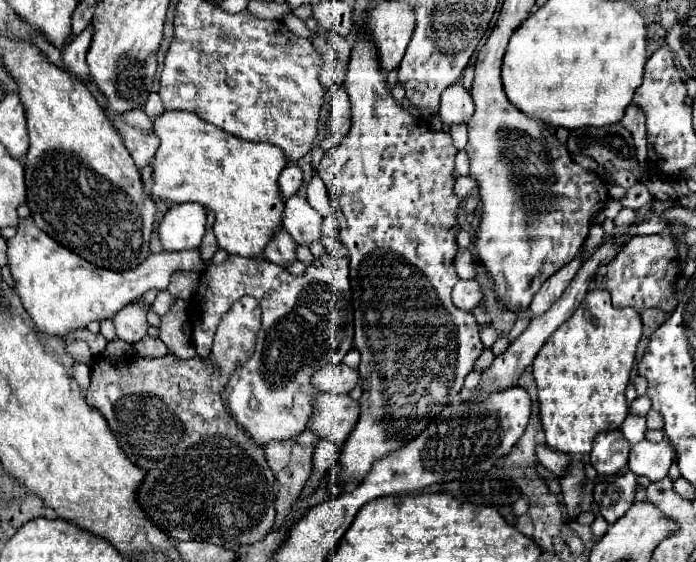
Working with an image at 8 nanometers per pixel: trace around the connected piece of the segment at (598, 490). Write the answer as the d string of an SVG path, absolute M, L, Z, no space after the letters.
M624 473L624 475L612 475L596 483L594 487L594 499L598 503L598 513L612 525L620 517L626 515L626 511L634 503L634 487L636 487L636 475Z

